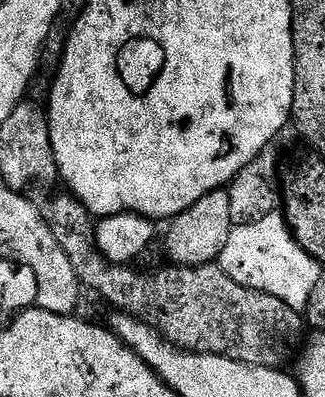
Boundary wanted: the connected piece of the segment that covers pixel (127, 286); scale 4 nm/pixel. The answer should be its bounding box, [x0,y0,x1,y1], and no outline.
[44,192,304,370]

